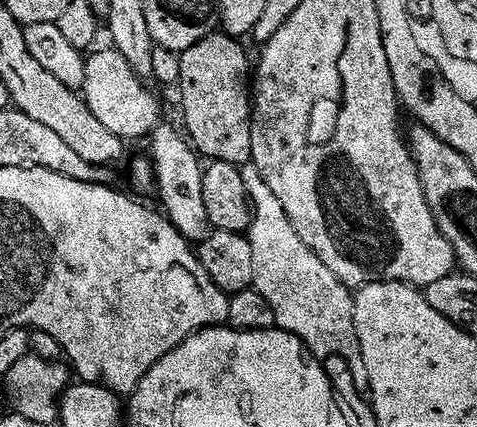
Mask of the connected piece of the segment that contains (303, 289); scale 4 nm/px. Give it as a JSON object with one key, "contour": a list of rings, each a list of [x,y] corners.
{"contour":[[[252,162],[245,163],[242,164],[241,170],[243,180],[247,182],[247,192],[251,194],[253,208],[249,238],[253,249],[254,290],[259,291],[261,297],[269,301],[269,305],[273,305],[276,324],[282,330],[297,336],[320,361],[326,361],[331,355],[345,357],[345,361],[349,361],[349,369],[353,369],[353,382],[357,384],[357,389],[364,393],[370,392],[369,369],[365,369],[365,357],[361,353],[361,345],[355,332],[355,300],[352,292],[311,252],[309,245],[305,245],[301,237],[297,237],[297,229],[293,229],[285,209],[281,209],[281,201],[277,201],[273,189],[269,189],[269,185],[261,181],[257,165]]]}

